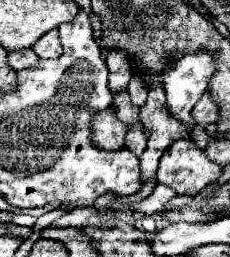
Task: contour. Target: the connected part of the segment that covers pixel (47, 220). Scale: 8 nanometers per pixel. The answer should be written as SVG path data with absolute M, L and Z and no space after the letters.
M53 210L50 211L42 216L40 216L34 227L32 228L33 231L45 229L53 224L58 218L60 218L63 214L61 210Z

